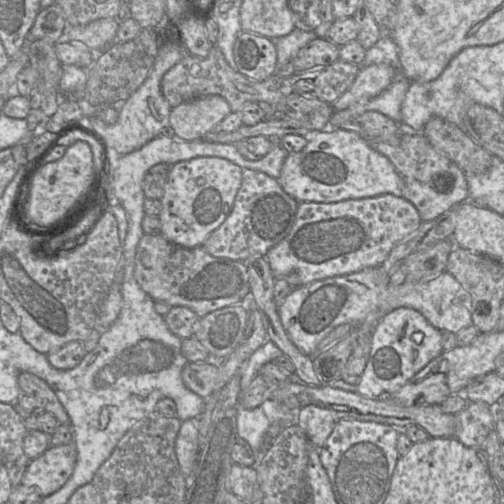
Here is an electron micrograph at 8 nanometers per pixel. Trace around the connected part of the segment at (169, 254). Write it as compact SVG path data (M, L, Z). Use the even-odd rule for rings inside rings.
M144 234L140 239L134 258L134 277L155 302L188 307L199 318L251 297L245 262L212 256L202 246L179 246L161 234Z

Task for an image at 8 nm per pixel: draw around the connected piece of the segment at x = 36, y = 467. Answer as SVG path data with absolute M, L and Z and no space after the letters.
M75 444L50 446L37 458L30 460L22 478L22 485L33 487L44 498L59 490L72 475L77 459Z

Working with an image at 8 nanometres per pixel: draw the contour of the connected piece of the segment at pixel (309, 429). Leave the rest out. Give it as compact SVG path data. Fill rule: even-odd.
M308 405L297 411L297 425L316 448L325 444L337 421L331 410L317 405Z

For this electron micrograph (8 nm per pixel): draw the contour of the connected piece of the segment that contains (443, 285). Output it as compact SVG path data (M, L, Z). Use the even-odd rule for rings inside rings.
M379 266L296 287L279 306L279 315L292 342L305 354L313 357L321 340L337 326L359 325L373 313L387 314L401 307L417 310L440 331L457 334L472 325L470 310L459 304L462 294L467 292L447 271L425 281L395 287L390 284L390 276Z

